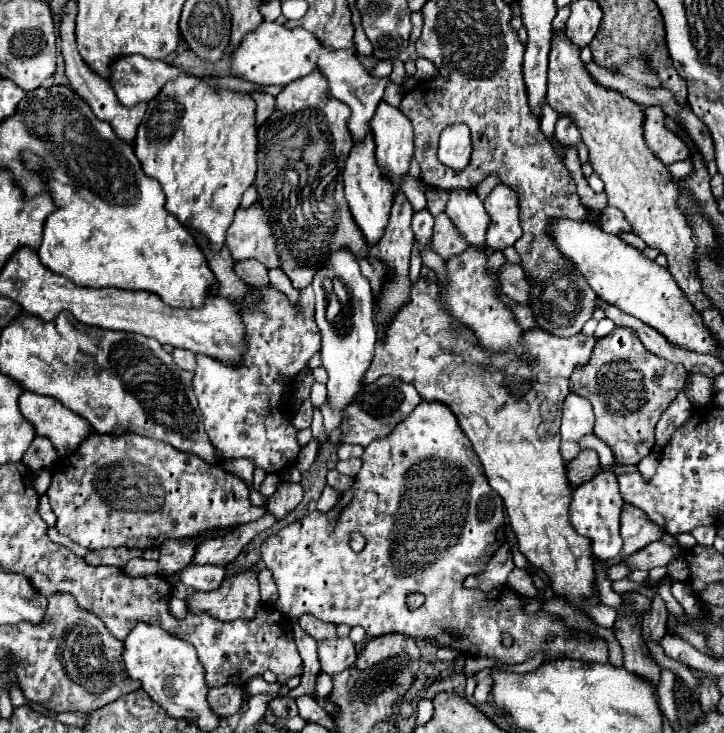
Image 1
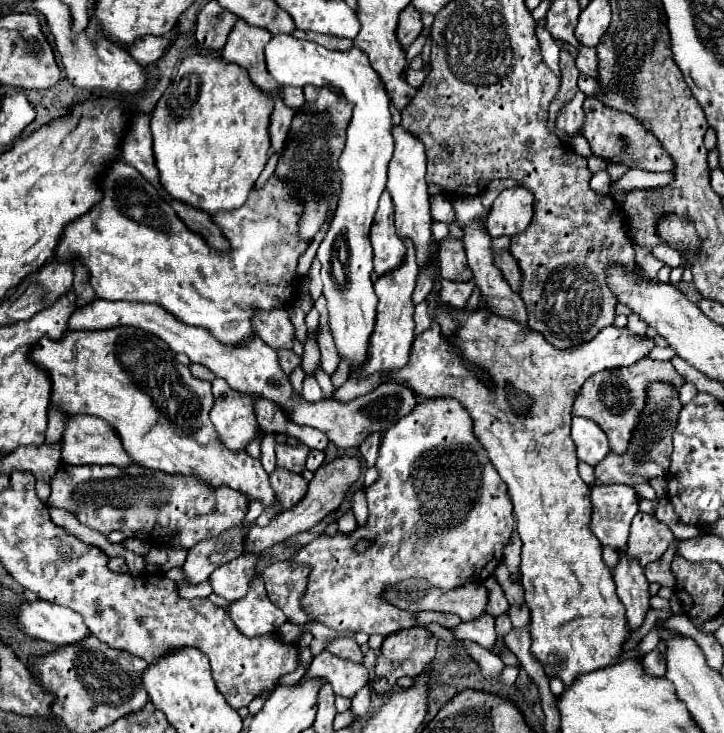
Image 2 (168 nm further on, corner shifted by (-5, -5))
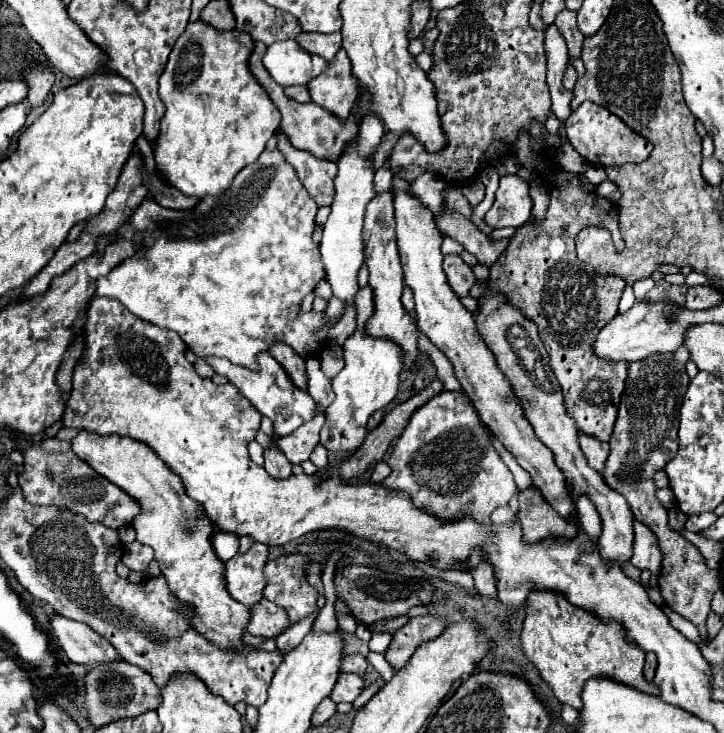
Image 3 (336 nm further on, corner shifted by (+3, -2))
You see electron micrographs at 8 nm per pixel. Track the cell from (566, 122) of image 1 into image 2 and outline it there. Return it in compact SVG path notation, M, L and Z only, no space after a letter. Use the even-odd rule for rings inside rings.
M578 91L574 95L574 99L560 109L558 119L556 119L558 129L562 129L568 135L578 135L582 131L582 125L584 125L582 103L584 103L584 99L586 99L586 95L582 91Z

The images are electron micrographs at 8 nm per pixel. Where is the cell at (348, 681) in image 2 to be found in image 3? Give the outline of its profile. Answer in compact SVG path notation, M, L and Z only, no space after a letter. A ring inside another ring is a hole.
M342 672L330 698L338 704L338 702L354 702L364 690L364 680L358 678L358 674L346 674Z

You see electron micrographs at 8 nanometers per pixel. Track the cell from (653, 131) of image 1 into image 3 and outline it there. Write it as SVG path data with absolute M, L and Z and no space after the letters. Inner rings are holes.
M582 102L582 106L578 106L578 110L570 114L566 126L568 126L566 128L568 142L590 164L598 164L598 166L620 166L626 162L638 164L644 162L652 152L652 146L646 138L630 130L618 116L610 114L606 108L594 102Z

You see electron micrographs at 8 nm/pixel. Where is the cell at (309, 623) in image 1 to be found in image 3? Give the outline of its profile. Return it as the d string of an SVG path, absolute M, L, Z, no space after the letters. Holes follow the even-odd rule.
M348 654L348 656L344 656L344 662L342 662L344 672L352 672L358 676L364 676L366 666L368 666L368 662L362 654Z

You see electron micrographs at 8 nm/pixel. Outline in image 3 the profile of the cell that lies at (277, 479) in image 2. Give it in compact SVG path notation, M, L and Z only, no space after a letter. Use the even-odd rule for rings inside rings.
M278 446L264 448L264 468L272 478L288 478L288 476L292 476L292 464L282 454L282 450Z

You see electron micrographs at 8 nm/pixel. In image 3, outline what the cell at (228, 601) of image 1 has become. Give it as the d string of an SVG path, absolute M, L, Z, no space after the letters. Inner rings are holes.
M262 598L262 602L258 602L258 606L250 608L248 632L252 636L262 636L262 638L270 640L270 638L276 638L278 634L282 634L286 628L290 628L286 610L268 602L266 598Z

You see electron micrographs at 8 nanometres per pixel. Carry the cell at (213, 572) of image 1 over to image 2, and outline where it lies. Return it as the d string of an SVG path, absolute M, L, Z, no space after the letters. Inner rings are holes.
M240 555L238 559L218 567L208 579L212 591L228 601L236 601L236 599L244 597L250 581L254 579L256 559L258 559L258 555L254 555L254 557Z

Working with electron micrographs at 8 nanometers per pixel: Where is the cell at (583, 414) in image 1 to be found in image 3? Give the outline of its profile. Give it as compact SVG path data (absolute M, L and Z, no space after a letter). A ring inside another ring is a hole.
M580 434L578 440L580 440L580 448L582 448L582 452L584 452L588 464L590 464L594 470L602 472L602 470L604 470L604 464L606 464L606 458L608 458L608 454L610 454L608 442L600 442L600 440L590 438L590 436L584 436L584 434Z

